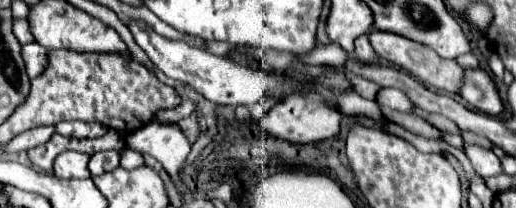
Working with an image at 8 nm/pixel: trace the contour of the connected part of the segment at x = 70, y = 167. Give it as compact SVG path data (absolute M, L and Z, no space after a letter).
M67 150L57 156L55 164L55 174L59 178L89 178L89 168L87 168L89 154L79 154L73 150Z

